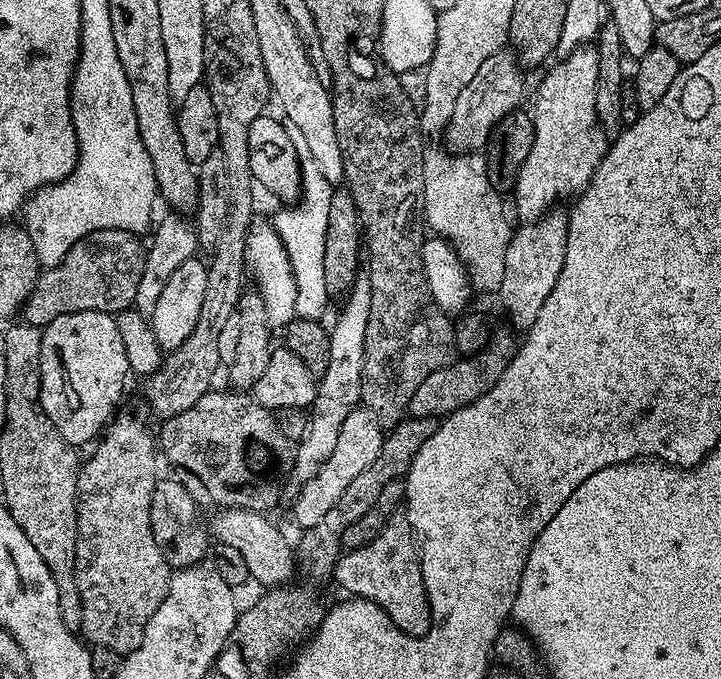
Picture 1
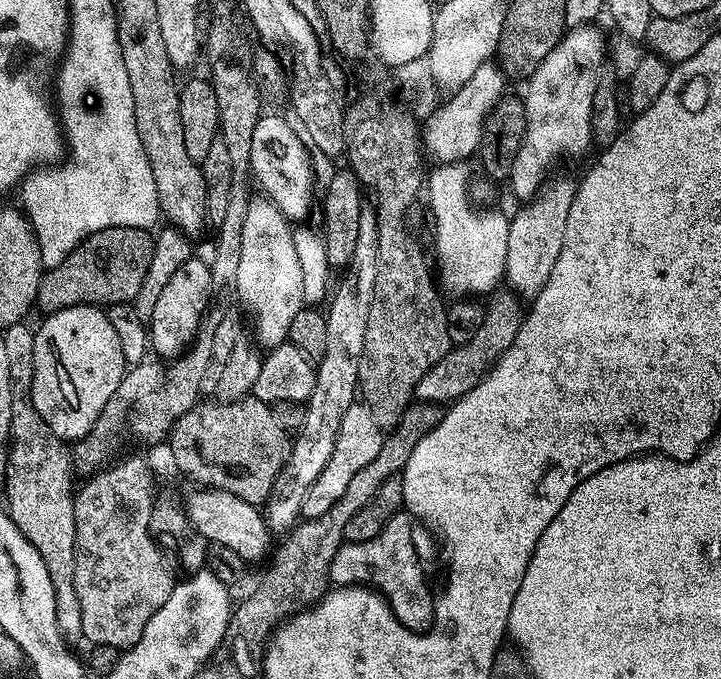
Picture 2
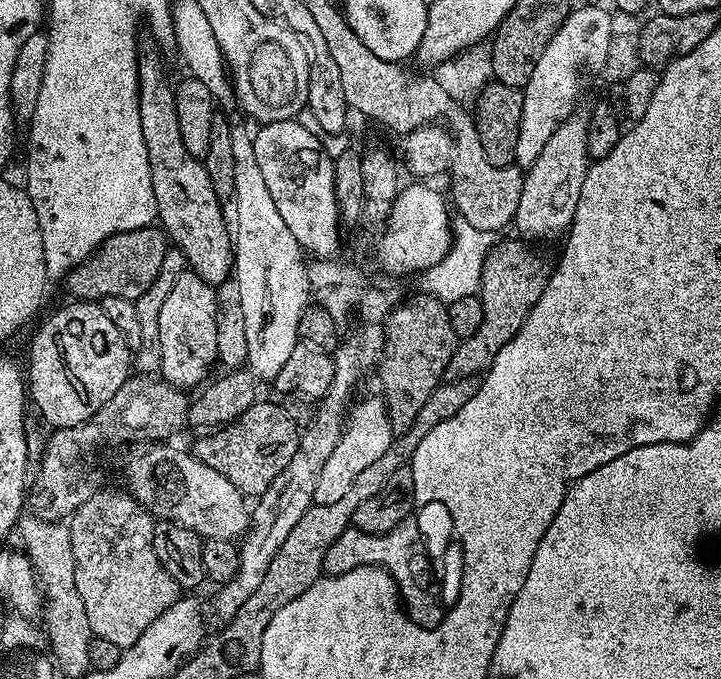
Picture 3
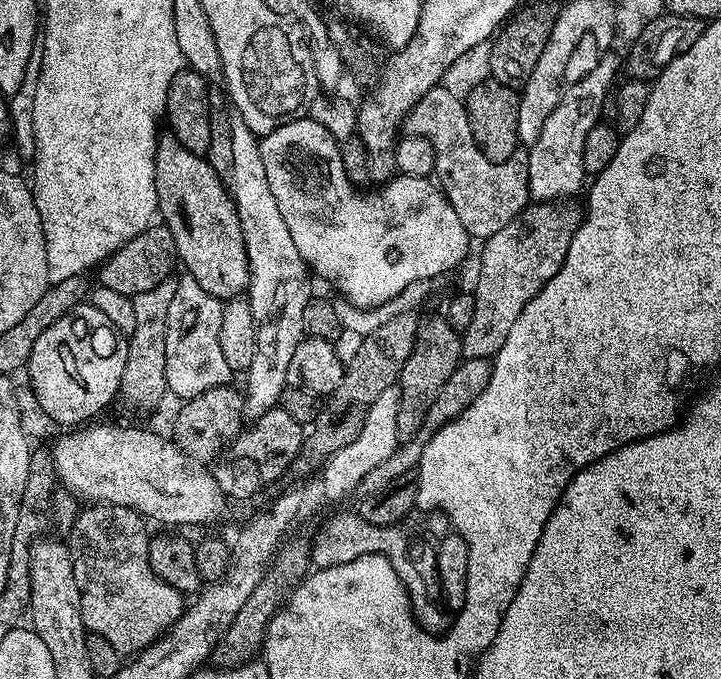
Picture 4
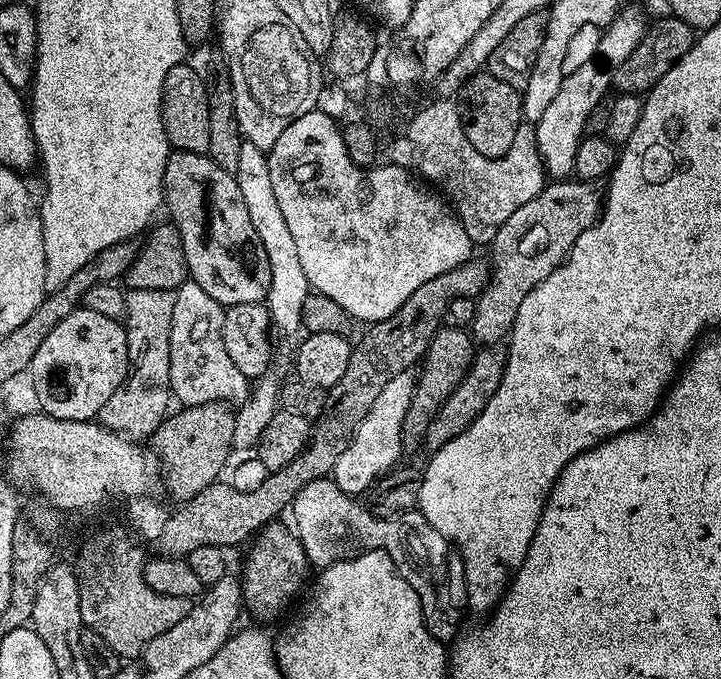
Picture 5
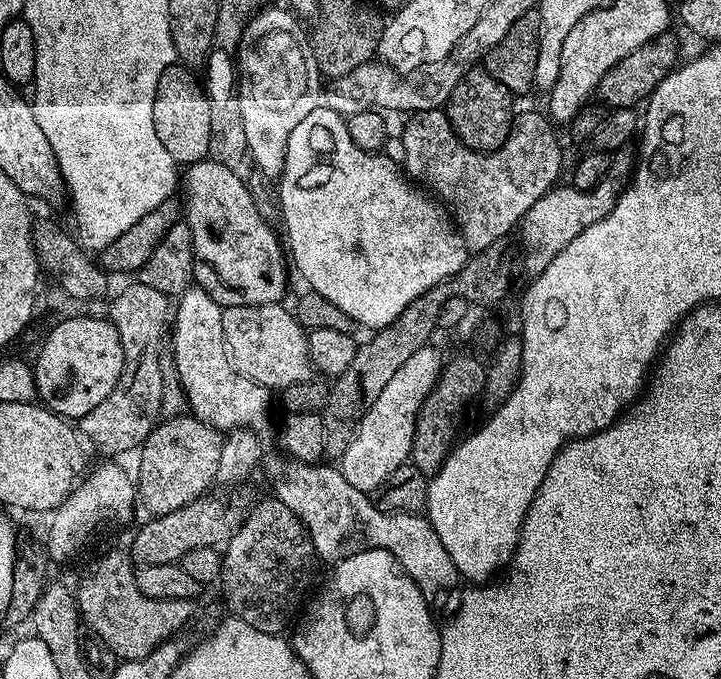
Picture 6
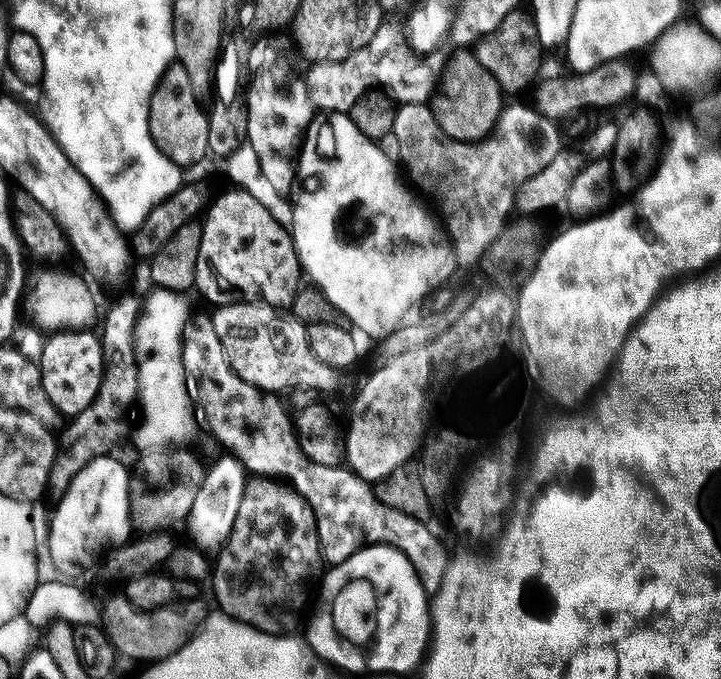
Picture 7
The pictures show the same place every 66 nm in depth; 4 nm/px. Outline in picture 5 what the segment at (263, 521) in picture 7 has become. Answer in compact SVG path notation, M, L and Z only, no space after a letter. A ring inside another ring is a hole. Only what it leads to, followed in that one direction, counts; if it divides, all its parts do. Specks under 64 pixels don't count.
M273 522L260 529L258 539L251 545L253 548L248 556L248 565L242 571L243 607L247 615L249 612L256 620L278 619L280 611L295 598L296 591L303 586L304 575L310 572L304 547L289 529L288 532L280 522Z

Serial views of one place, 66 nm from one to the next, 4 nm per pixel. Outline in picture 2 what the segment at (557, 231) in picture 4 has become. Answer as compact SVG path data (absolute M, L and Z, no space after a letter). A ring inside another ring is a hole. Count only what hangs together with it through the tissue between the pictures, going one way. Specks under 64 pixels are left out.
M497 291L491 297L493 300L486 304L482 326L478 330L478 334L474 334L474 338L470 338L470 342L453 346L444 355L442 362L434 365L422 378L422 382L418 382L415 394L417 401L433 402L444 406L449 402L461 400L470 390L474 390L474 386L478 386L484 381L488 371L500 359L502 353L512 347L526 312L524 308L520 309L519 302L521 303L521 301L511 291L502 291Z

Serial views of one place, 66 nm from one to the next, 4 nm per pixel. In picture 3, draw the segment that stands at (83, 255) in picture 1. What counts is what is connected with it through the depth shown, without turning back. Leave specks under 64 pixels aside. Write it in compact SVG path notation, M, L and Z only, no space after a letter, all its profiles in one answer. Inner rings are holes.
M149 226L138 230L126 230L106 238L97 248L88 255L82 263L74 266L68 271L66 283L68 283L69 297L80 302L99 302L107 296L121 296L127 300L136 300L154 283L158 278L158 270L162 270L162 258L166 258L170 247L170 241L160 226Z

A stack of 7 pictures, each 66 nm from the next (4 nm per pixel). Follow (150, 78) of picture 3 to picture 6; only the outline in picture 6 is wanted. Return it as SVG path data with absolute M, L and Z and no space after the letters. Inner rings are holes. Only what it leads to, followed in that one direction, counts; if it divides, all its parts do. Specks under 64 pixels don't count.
M211 158L187 165L185 172L188 173L182 176L183 219L192 227L194 234L195 283L206 290L206 294L210 294L210 298L214 298L214 302L218 302L223 309L243 304L280 304L288 288L286 248L278 232L276 237L275 230L264 221L251 190L239 176L241 173Z

